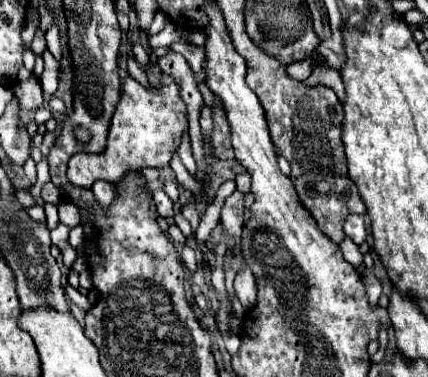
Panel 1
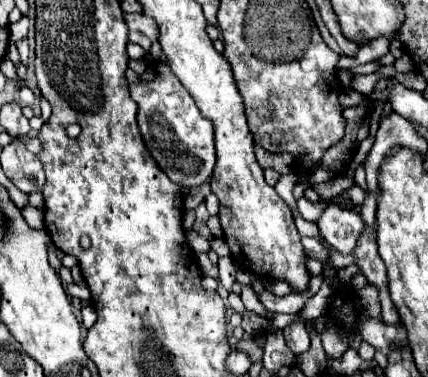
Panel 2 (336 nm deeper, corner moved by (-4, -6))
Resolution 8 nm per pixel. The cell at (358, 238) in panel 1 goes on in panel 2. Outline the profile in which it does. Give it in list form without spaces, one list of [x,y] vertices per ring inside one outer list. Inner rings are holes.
[[[329,204],[317,220],[321,236],[343,256],[353,252],[363,226],[365,222],[355,210],[343,210],[335,204]]]

